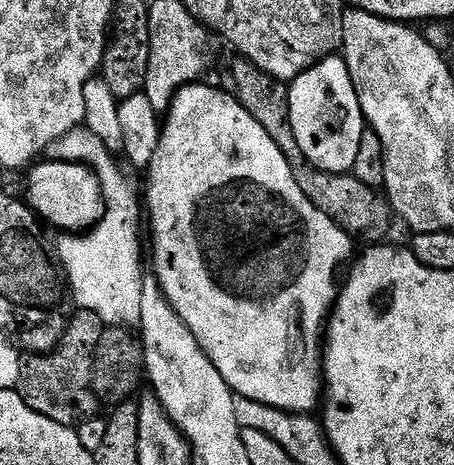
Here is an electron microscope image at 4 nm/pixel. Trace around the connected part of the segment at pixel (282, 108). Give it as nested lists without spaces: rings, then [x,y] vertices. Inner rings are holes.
[[[237,58],[237,61],[231,65],[231,71],[235,76],[237,100],[248,110],[251,118],[255,118],[255,122],[259,122],[259,126],[263,126],[263,130],[267,130],[267,134],[271,134],[271,142],[275,142],[275,146],[279,146],[279,150],[283,150],[283,158],[287,158],[287,166],[291,166],[291,174],[295,174],[295,182],[299,182],[299,190],[303,190],[303,194],[307,194],[307,198],[311,198],[311,202],[315,206],[319,206],[319,210],[323,210],[323,214],[330,216],[343,231],[349,233],[350,237],[362,236],[363,239],[369,240],[365,242],[384,241],[381,239],[388,234],[393,220],[395,224],[395,213],[390,208],[388,199],[378,189],[363,186],[363,182],[359,182],[359,178],[355,178],[351,174],[324,172],[307,159],[303,150],[299,150],[299,142],[295,142],[295,130],[291,126],[291,114],[289,113],[288,87],[244,58]]]

